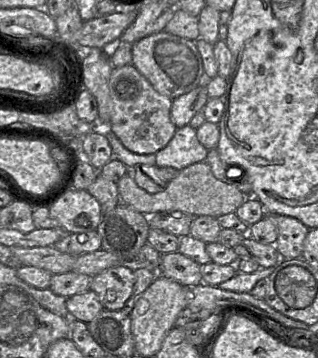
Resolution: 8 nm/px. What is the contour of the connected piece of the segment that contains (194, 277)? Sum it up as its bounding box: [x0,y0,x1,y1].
[157,251,202,287]

